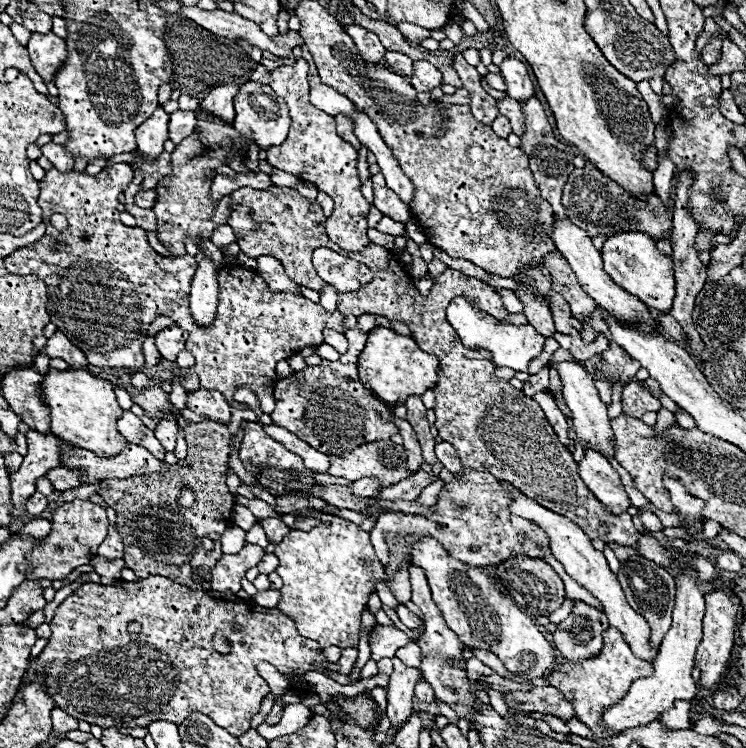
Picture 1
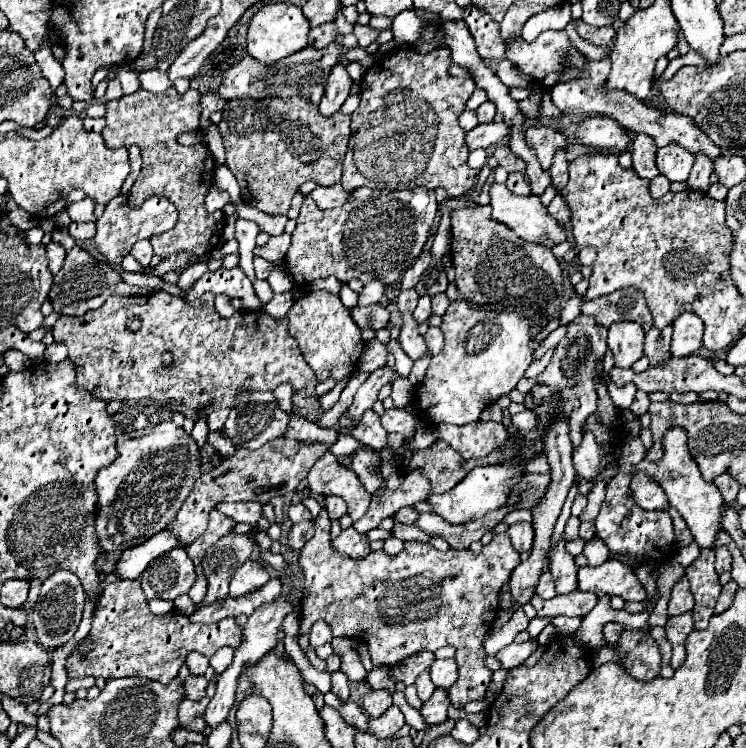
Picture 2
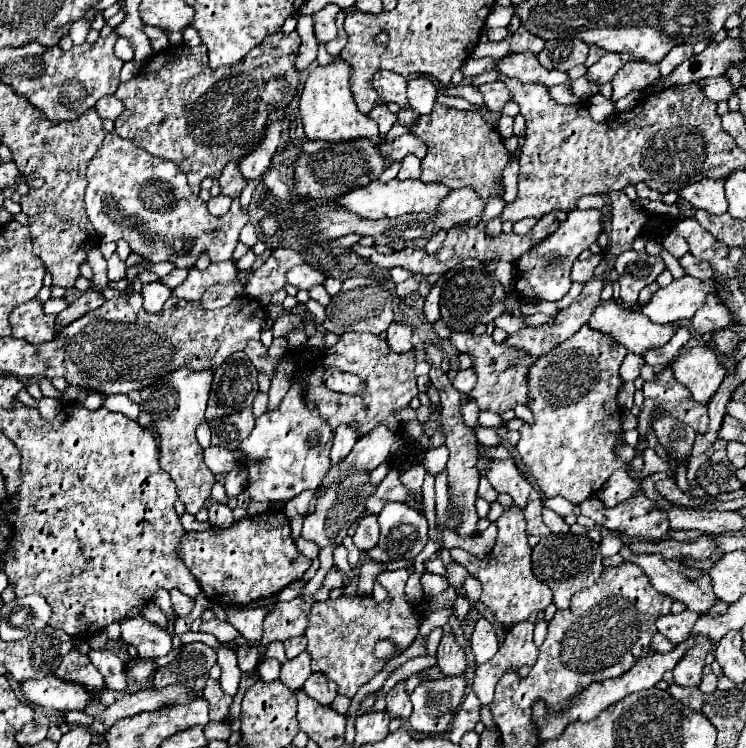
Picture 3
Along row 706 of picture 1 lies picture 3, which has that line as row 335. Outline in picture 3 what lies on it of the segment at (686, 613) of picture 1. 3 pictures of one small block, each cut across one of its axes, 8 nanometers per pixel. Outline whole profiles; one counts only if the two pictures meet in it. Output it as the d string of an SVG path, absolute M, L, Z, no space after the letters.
M614 300L600 302L596 306L596 310L592 312L592 316L588 318L586 324L592 330L598 330L598 332L604 332L604 334L612 336L618 344L622 344L628 352L634 352L634 354L644 354L650 348L664 346L668 342L668 338L672 338L672 334L680 326L680 324L670 324L670 326L666 326L666 324L654 324L648 318L644 318L644 314L638 314L636 310L626 308L626 306L622 306L622 304L614 302Z

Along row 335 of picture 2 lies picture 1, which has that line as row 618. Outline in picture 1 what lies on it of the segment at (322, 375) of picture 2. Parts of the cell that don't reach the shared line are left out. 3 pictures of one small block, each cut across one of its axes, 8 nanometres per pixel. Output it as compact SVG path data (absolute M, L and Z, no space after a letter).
M318 512L298 514L296 522L304 520L306 516L316 516L318 524L314 528L310 528L308 532L306 530L290 530L274 550L274 554L280 560L280 566L276 568L276 572L282 578L278 608L288 618L294 620L298 632L304 638L318 642L322 648L338 646L344 650L344 648L358 646L360 614L368 602L368 594L374 592L374 582L386 580L384 566L380 564L380 560L374 552L374 546L370 542L370 534L364 532L358 524L348 522L344 518L334 518L330 514L318 514Z

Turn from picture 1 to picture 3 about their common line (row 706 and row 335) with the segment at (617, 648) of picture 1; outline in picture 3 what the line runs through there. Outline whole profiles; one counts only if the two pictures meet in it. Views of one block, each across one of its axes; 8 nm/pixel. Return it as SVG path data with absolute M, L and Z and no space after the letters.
M586 324L566 342L556 346L550 354L536 360L530 368L530 404L528 408L534 414L534 424L524 424L520 428L520 440L516 450L522 462L530 468L538 488L546 496L562 496L572 504L580 504L594 496L610 478L610 474L618 468L626 468L624 462L614 454L616 444L622 442L622 426L620 426L620 408L616 402L618 388L622 386L622 378L618 374L620 364L628 350L612 342L608 334L596 332Z

